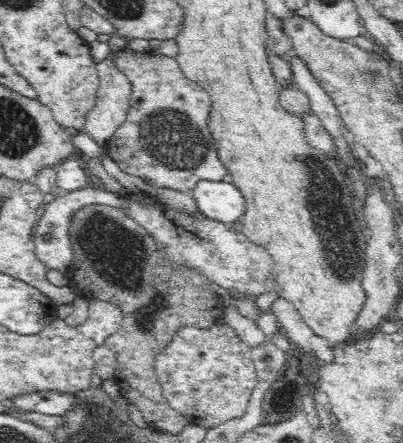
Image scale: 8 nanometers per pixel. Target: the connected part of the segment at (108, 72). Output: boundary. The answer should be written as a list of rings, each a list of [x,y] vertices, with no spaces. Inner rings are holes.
[[[111,55],[96,63],[96,73],[99,82],[96,104],[87,114],[83,131],[98,145],[105,146],[115,128],[126,122],[132,84],[116,67]]]

